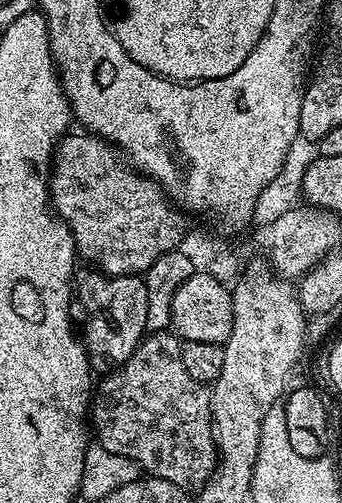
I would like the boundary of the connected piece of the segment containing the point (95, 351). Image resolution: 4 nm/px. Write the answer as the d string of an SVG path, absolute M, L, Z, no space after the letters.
M95 274L95 279L79 278L76 295L82 298L82 307L90 320L86 323L84 342L90 366L95 372L109 373L122 366L138 348L147 334L148 293L145 278L136 275Z

